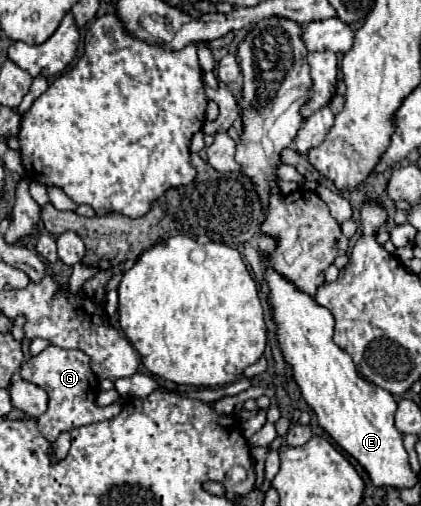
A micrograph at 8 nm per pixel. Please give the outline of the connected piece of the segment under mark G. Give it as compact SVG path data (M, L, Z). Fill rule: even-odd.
M49 345L45 351L41 351L39 355L31 357L29 361L25 361L21 365L21 377L25 381L45 389L49 395L47 411L41 417L35 417L35 421L37 421L41 435L51 443L51 461L53 463L61 461L53 451L53 443L57 441L57 437L61 433L73 431L75 427L81 427L87 423L113 419L119 413L117 407L115 409L113 407L99 407L95 403L97 391L99 391L99 379L93 375L93 371L89 367L89 357L79 349L61 349L61 347Z

